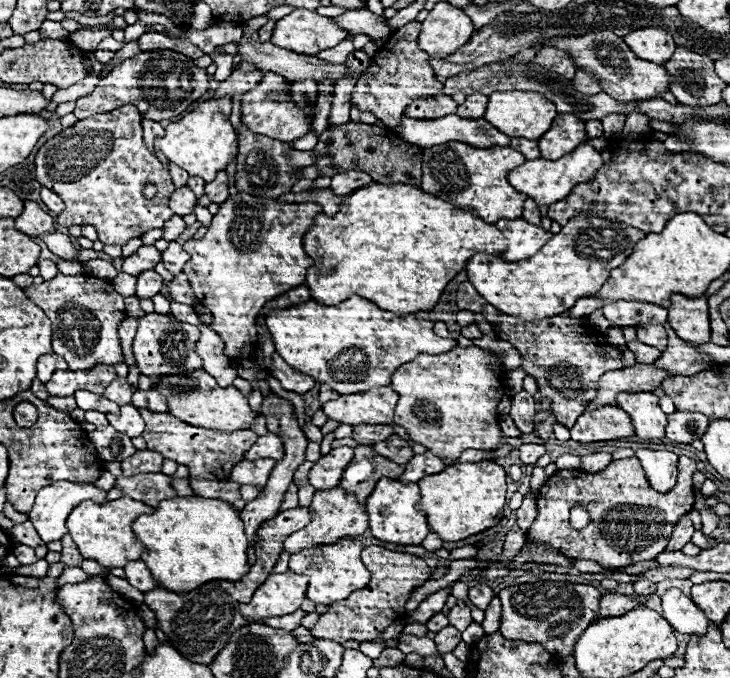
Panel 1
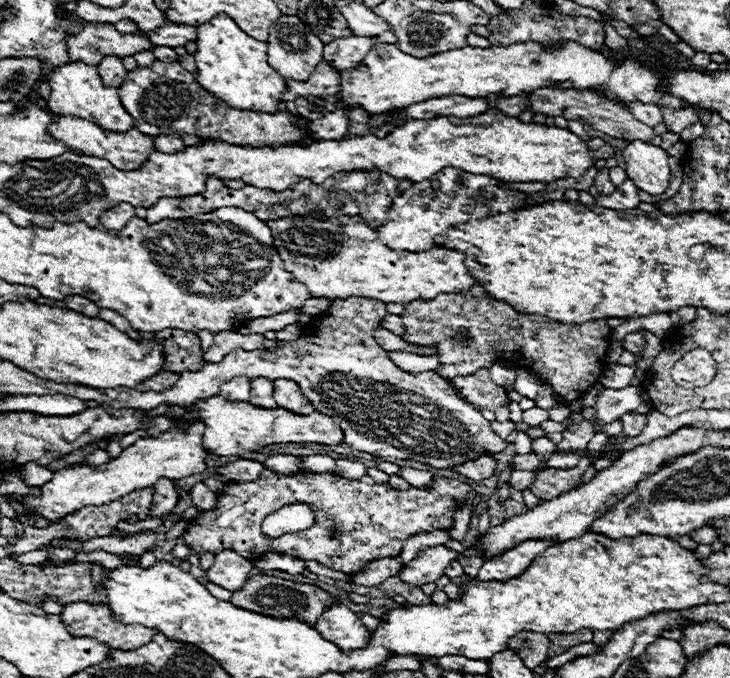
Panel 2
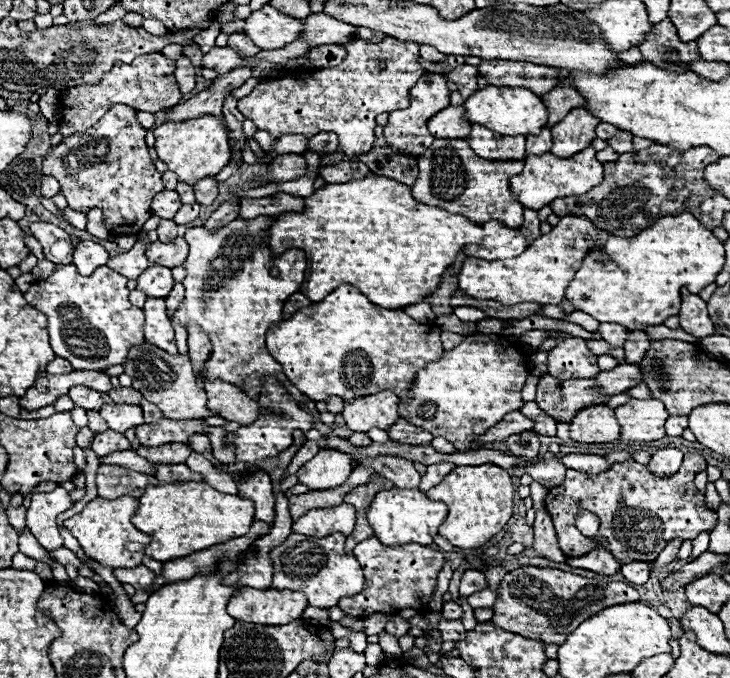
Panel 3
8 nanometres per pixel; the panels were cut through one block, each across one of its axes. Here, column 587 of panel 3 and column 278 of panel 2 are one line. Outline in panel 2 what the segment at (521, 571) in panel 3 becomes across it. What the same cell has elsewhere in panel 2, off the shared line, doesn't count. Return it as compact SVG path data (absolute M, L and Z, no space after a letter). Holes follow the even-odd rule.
M266 574L248 578L248 582L240 590L232 592L230 602L238 608L258 612L258 614L264 614L264 616L272 616L272 618L296 618L300 622L306 622L312 628L316 628L318 618L332 604L340 604L340 600L336 596L330 596L326 590L322 590L318 586L290 582L290 580L282 580L282 578L274 578L274 576L266 576Z

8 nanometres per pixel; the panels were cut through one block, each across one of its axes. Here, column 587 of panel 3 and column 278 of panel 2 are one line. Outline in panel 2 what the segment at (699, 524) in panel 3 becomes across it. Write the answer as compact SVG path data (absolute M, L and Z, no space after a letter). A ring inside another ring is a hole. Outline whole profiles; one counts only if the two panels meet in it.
M264 470L254 482L234 482L218 494L218 506L202 512L198 520L192 520L182 534L184 544L196 554L220 550L234 550L242 558L258 560L264 552L288 554L300 560L316 560L326 568L356 574L372 560L396 558L402 552L404 542L422 532L446 530L454 524L454 504L470 492L468 484L436 476L434 488L410 488L408 492L394 490L390 484L376 484L370 476L360 480L346 480L338 474L322 472L326 476L310 476L314 472L300 474L276 474ZM304 502L316 514L316 524L302 532L282 534L276 540L268 540L262 534L262 520L282 506ZM330 526L338 526L338 538L328 532Z

